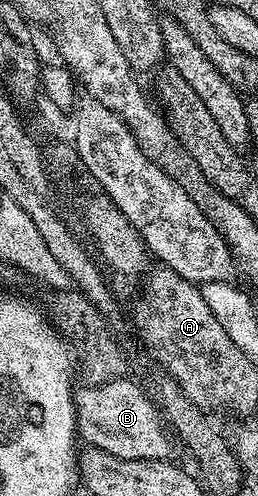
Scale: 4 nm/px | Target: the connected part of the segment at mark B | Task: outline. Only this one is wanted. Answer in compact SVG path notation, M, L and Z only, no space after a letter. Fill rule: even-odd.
M122 378L119 380L112 380L106 384L81 386L76 389L75 403L77 405L77 435L86 445L88 445L88 447L98 448L107 454L115 454L115 458L127 458L128 460L169 460L170 457L172 457L171 454L173 452L173 444L169 441L169 434L171 438L170 429L167 427L166 421L162 418L162 415L159 413L154 401L147 395L146 389L144 392L135 381L129 379L130 378Z

